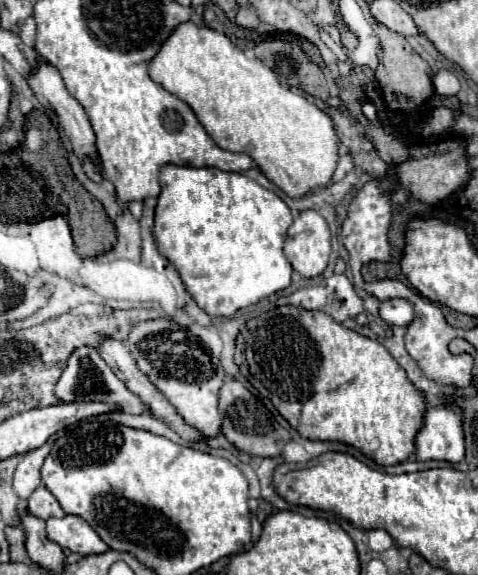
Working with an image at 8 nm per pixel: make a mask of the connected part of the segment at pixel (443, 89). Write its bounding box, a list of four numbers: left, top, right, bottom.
[433,69,459,95]

